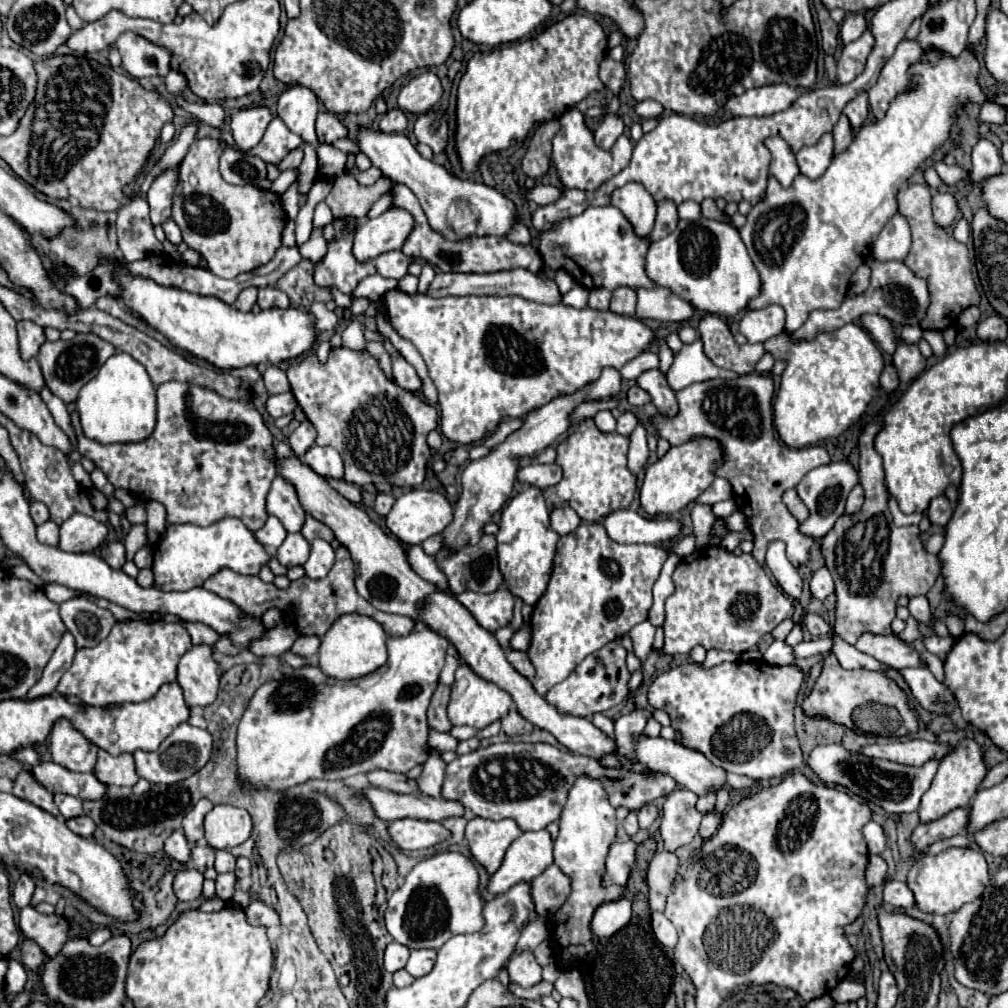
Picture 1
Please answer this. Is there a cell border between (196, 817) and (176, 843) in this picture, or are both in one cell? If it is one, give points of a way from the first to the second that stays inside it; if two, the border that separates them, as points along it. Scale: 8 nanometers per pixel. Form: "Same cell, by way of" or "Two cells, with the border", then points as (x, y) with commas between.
Two cells, with the border (182, 827), (185, 836), (187, 837), (187, 840), (190, 842), (190, 845), (192, 845)

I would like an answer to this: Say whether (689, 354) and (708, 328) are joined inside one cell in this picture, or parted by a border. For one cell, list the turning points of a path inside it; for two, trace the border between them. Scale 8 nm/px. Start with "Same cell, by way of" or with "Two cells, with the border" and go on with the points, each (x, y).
Two cells, with the border (699, 336), (703, 340), (704, 351), (709, 360), (715, 366), (733, 371), (738, 375)

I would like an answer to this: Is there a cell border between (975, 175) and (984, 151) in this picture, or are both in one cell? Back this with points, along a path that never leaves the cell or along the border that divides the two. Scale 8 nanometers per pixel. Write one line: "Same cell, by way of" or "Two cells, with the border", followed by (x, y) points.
Same cell, by way of (979, 163)

